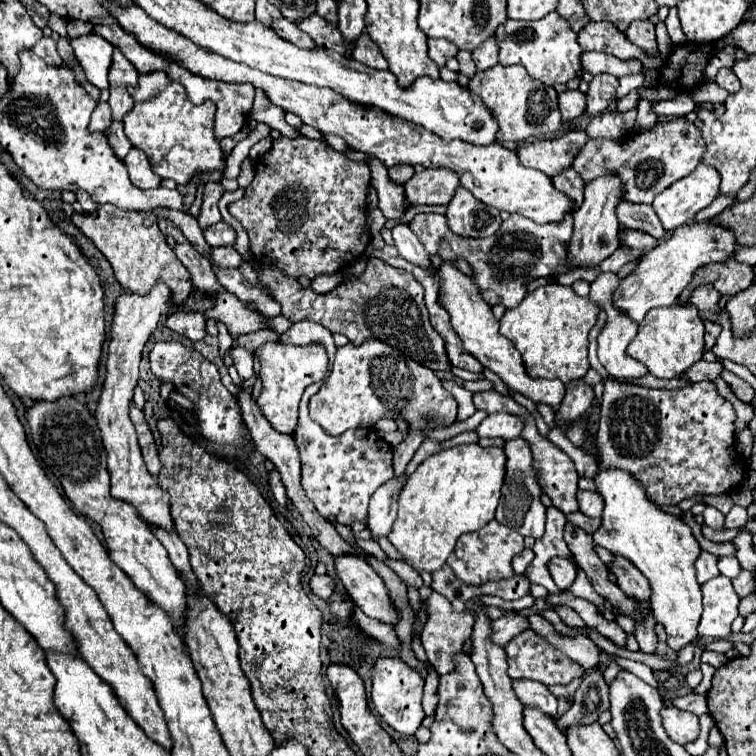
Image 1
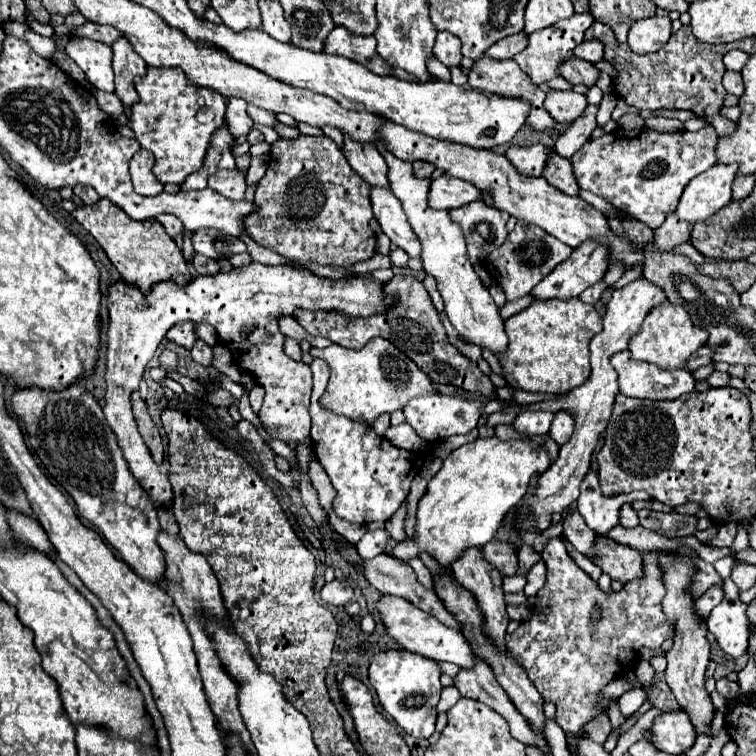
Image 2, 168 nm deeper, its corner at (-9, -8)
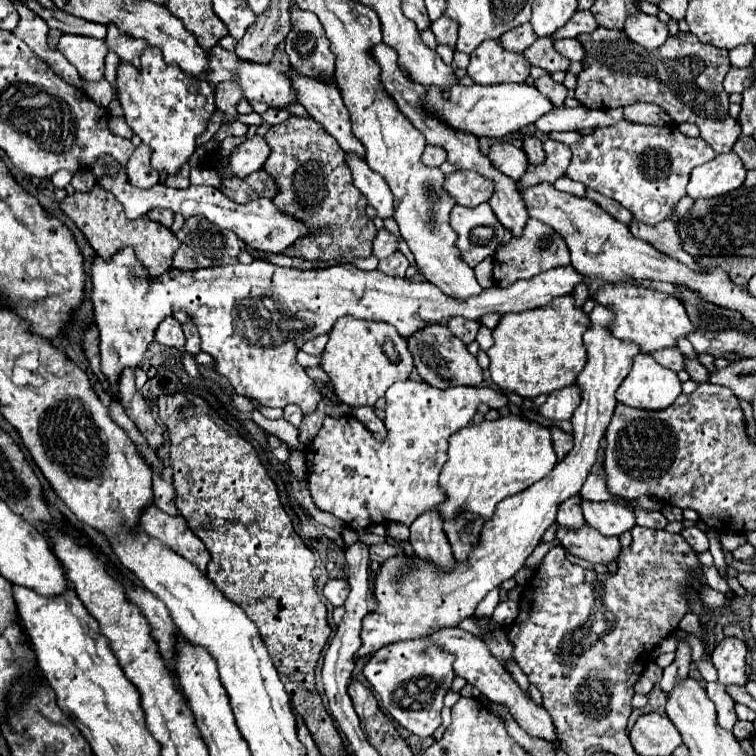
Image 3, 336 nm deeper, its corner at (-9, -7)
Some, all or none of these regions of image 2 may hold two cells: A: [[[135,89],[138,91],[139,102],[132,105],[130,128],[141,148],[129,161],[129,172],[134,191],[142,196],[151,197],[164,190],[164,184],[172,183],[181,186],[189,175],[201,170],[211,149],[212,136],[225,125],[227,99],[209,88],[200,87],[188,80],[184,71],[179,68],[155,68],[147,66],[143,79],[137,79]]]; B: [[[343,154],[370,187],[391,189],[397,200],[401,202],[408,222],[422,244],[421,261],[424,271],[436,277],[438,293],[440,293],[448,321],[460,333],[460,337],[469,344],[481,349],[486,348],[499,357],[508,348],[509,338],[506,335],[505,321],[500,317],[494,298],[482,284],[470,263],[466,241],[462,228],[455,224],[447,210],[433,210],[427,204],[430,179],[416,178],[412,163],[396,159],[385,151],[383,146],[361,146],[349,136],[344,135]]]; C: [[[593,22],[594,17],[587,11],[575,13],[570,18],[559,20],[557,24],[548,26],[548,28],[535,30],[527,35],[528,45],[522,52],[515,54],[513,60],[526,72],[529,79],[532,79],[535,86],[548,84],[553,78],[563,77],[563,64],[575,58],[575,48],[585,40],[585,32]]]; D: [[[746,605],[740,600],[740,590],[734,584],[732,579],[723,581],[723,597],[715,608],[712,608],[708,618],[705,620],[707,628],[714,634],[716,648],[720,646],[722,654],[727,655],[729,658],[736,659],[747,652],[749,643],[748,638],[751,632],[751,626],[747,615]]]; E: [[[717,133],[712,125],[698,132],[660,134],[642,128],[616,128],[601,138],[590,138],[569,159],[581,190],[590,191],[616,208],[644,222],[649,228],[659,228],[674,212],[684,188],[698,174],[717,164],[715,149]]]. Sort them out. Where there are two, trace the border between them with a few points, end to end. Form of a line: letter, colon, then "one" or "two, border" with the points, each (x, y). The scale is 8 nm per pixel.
A: two, border (141, 148), (147, 149), (154, 157), (151, 171), (163, 185)
B: two, border (378, 147), (378, 151), (387, 166), (387, 178), (391, 188)
C: one
D: one
E: one

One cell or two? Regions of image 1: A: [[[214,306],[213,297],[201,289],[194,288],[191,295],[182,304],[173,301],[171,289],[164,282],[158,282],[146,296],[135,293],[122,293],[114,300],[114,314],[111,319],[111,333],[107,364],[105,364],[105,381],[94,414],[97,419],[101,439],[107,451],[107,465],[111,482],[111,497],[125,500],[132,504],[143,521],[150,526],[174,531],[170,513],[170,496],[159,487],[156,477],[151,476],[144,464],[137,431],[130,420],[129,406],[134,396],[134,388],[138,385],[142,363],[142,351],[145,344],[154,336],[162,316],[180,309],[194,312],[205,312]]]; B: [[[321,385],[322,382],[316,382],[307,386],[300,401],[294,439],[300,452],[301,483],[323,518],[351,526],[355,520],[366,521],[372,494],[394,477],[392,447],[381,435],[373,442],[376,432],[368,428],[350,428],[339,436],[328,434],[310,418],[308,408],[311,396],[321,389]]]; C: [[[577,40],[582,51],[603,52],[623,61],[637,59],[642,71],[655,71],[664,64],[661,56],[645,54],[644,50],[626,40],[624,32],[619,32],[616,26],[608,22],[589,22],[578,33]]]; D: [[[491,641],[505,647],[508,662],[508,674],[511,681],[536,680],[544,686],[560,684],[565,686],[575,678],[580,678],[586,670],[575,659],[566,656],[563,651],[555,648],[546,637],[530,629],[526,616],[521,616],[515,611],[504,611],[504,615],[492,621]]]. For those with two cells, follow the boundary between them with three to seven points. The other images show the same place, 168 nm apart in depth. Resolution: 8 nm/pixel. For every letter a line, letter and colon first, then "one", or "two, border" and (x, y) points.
A: one
B: one
C: one
D: two, border (529, 629), (520, 631), (505, 647)

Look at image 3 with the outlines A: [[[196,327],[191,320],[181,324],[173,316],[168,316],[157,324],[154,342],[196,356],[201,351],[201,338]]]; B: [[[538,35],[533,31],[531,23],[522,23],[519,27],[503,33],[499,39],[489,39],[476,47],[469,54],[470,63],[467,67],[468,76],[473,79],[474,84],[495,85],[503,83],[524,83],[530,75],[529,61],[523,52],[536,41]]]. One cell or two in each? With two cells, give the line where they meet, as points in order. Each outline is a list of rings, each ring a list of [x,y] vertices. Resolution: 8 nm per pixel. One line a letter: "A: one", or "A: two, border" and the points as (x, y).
A: two, border (181, 324), (184, 338), (185, 351)
B: two, border (499, 39), (500, 43), (507, 50), (522, 53)

